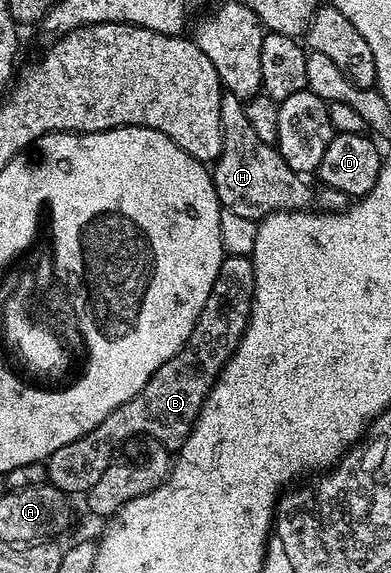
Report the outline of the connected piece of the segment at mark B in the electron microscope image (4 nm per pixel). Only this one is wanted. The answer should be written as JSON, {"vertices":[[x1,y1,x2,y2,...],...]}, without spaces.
{"vertices":[[226,255,221,272,215,278,213,295,207,298,207,306,203,306,195,322,195,330,181,353,167,361,149,379,147,386,135,394,135,398,116,408,95,426,95,430,67,446,59,446,59,450,55,450,47,461,48,483,66,494,88,493,89,488,99,482,103,470,114,463,121,444,127,443,132,436,154,436,161,443,158,445,169,450,180,450,199,418,203,402,209,397,213,384,232,358,237,343,249,325,256,291,252,259,249,256]]}

